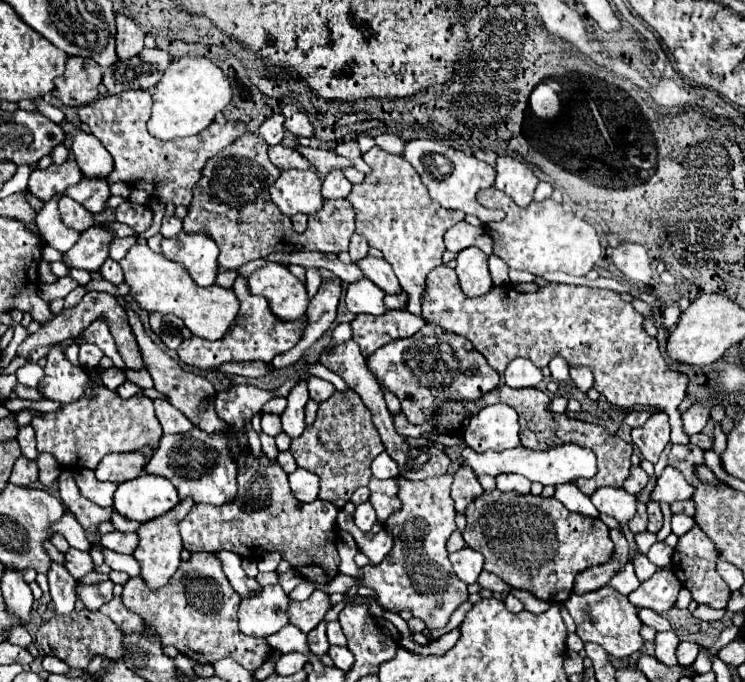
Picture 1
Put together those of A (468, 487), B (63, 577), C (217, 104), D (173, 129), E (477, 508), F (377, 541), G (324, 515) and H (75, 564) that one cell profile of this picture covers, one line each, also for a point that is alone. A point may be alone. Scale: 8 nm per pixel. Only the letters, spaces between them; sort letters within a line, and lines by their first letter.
A
B
C D
E
F
G
H

